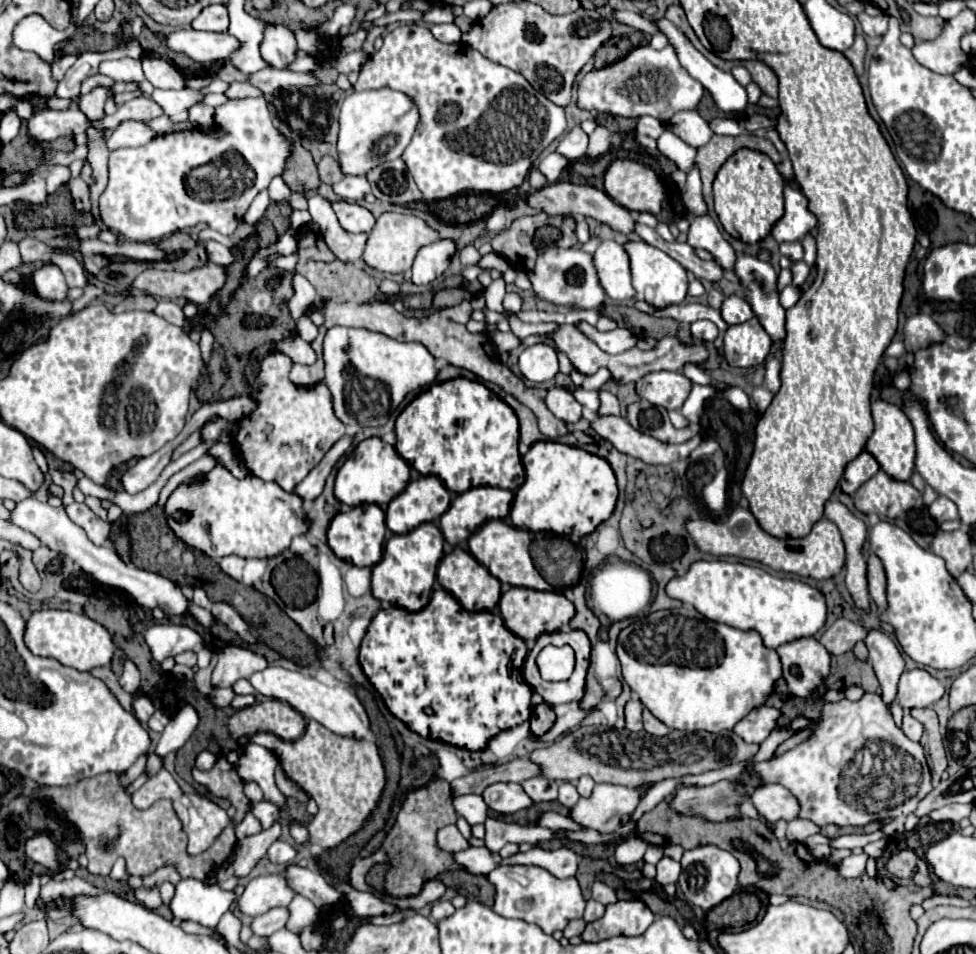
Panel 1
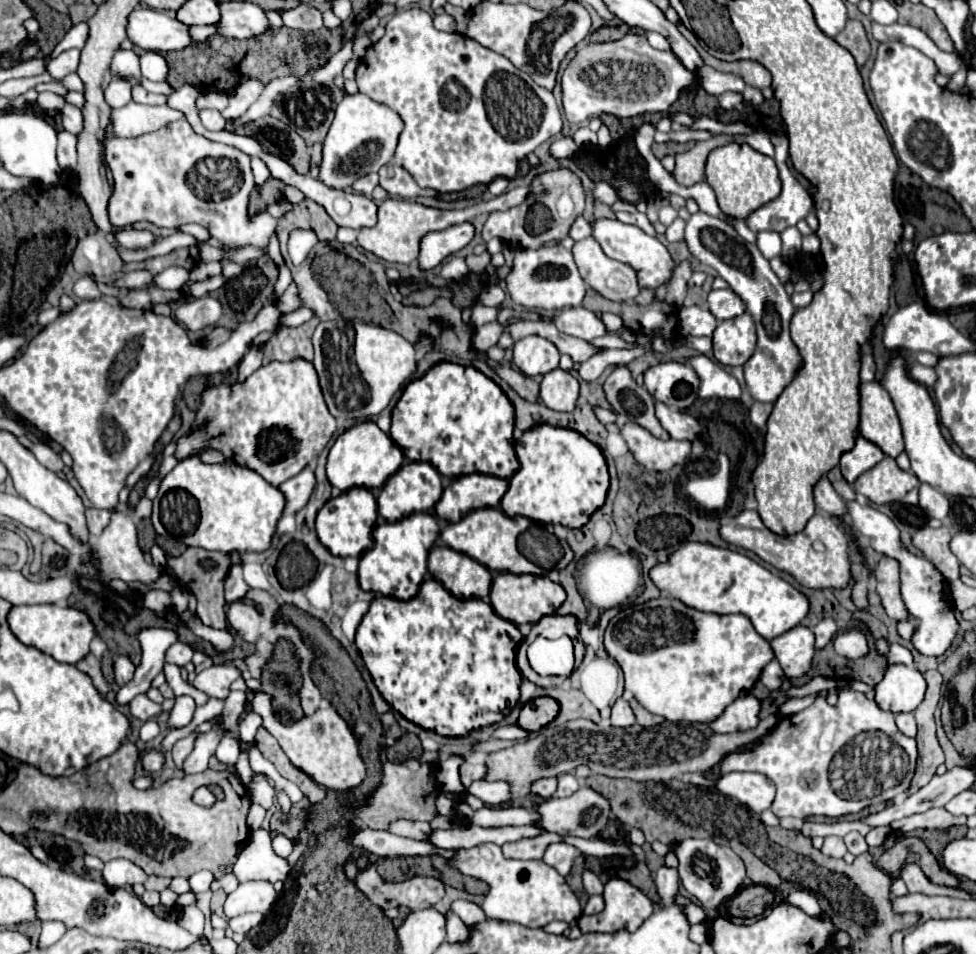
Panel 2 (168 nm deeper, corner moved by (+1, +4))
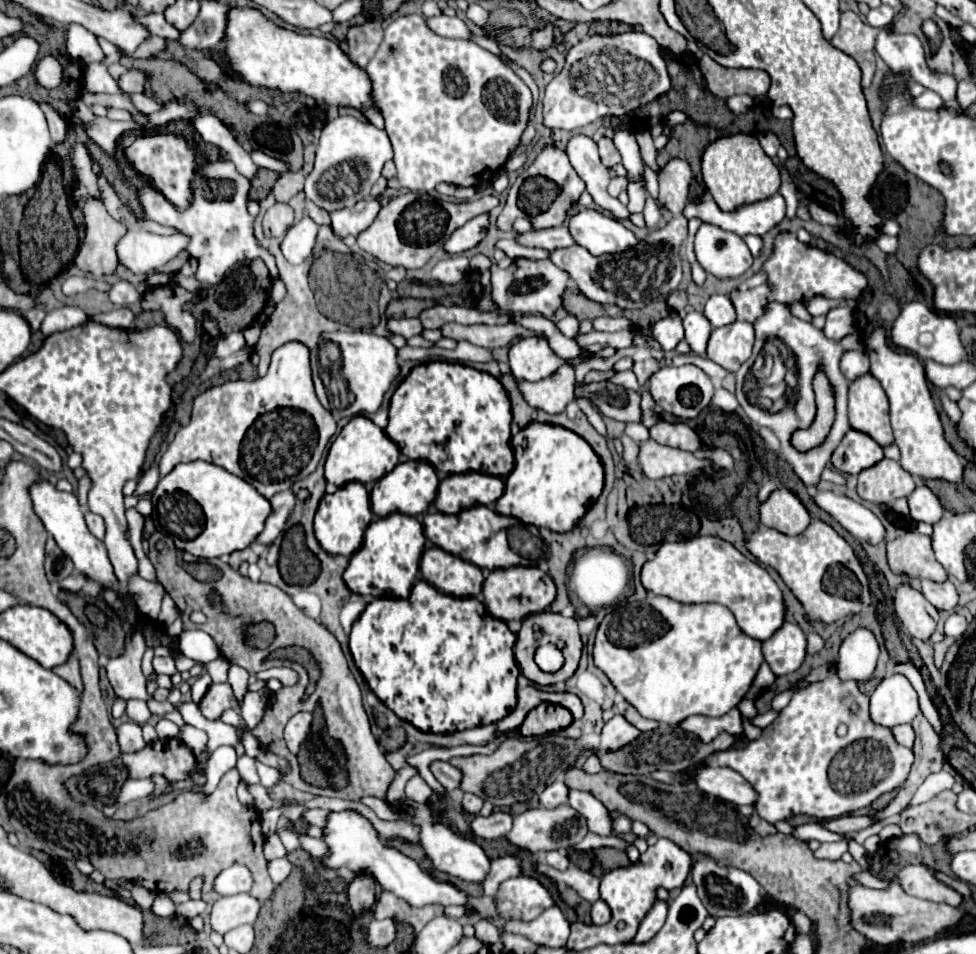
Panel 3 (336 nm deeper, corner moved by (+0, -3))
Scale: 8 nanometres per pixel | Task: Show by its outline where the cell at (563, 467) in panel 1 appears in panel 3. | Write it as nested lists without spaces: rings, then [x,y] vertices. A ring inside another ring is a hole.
[[[528,424],[524,432],[518,432],[512,438],[516,466],[506,478],[506,488],[500,500],[496,502],[496,510],[506,516],[514,516],[524,524],[532,524],[536,528],[550,528],[554,532],[570,532],[576,522],[592,508],[604,488],[604,468],[596,452],[592,452],[590,444],[568,432],[566,428],[552,426],[552,424]]]

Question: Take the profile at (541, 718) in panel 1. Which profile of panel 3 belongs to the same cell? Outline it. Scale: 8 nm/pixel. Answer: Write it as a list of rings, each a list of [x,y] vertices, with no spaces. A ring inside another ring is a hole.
[[[538,704],[528,712],[526,720],[518,728],[522,736],[542,736],[546,732],[562,730],[572,724],[572,714],[556,704]]]

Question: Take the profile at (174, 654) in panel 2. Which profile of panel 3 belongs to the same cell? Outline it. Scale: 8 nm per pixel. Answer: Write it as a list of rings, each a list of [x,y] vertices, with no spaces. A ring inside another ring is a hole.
[[[166,656],[166,658],[154,658],[154,662],[152,662],[152,664],[154,664],[156,674],[168,674],[168,676],[172,676],[172,674],[176,674],[176,672],[178,672],[172,656]]]

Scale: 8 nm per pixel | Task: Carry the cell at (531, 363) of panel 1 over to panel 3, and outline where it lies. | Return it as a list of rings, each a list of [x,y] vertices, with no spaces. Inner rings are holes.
[[[540,338],[516,340],[510,346],[508,356],[510,356],[512,374],[528,382],[548,378],[564,364],[564,360],[558,354],[554,354],[548,342]]]

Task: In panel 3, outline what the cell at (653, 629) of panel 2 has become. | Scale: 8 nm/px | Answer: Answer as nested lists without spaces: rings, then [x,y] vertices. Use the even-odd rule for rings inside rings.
[[[648,594],[642,602],[622,602],[602,620],[596,644],[594,664],[612,680],[616,690],[644,716],[670,726],[688,716],[722,716],[750,690],[760,664],[764,662],[762,642],[746,636],[734,614],[722,604],[680,604],[676,600]]]

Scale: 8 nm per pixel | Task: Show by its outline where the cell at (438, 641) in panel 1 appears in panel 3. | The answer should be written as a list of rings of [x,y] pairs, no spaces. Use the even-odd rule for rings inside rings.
[[[418,580],[414,586],[414,594],[406,600],[392,600],[392,598],[378,598],[374,602],[370,602],[366,606],[366,610],[360,614],[360,618],[354,622],[352,632],[350,632],[350,652],[354,656],[356,666],[360,668],[360,672],[364,674],[366,682],[370,684],[370,688],[376,692],[376,696],[402,720],[410,722],[412,726],[416,726],[422,732],[432,732],[432,734],[452,734],[452,732],[462,732],[466,728],[476,728],[476,726],[488,726],[494,722],[500,722],[504,716],[508,716],[508,712],[512,712],[512,708],[516,706],[516,680],[520,676],[518,664],[514,660],[514,646],[516,646],[516,634],[510,632],[510,628],[506,626],[506,622],[496,620],[486,608],[484,604],[480,604],[476,598],[454,598],[448,594],[438,592],[436,588],[432,588],[428,582]]]

